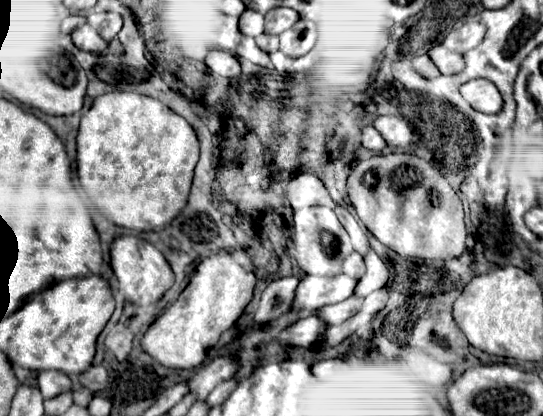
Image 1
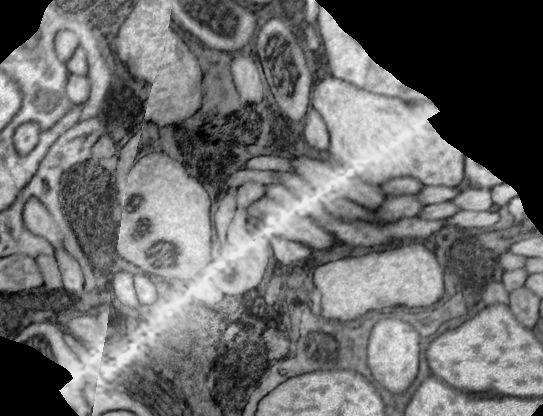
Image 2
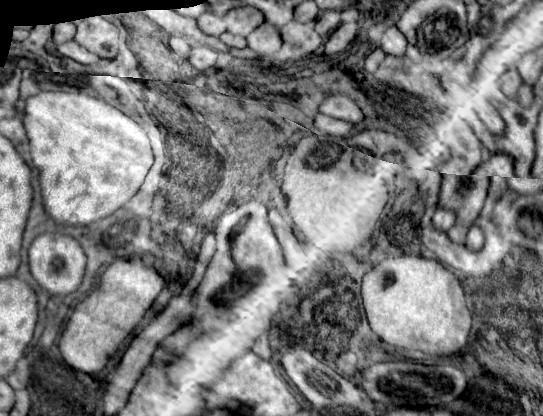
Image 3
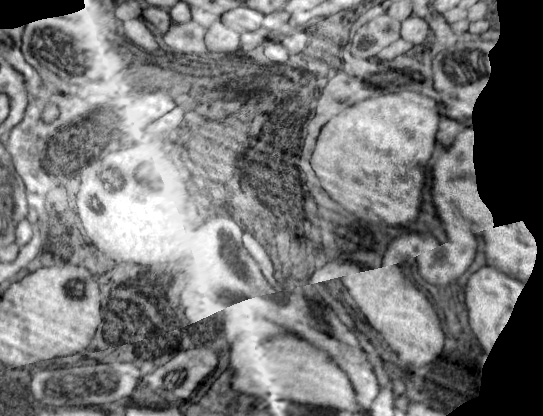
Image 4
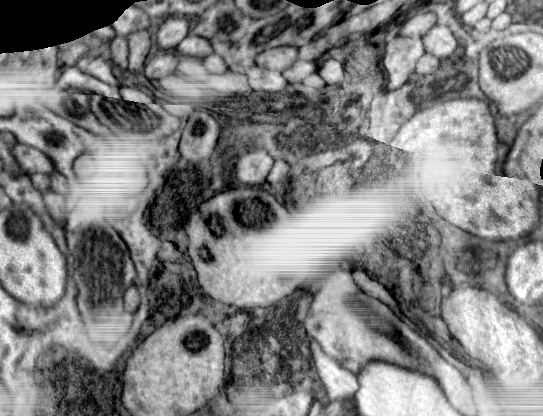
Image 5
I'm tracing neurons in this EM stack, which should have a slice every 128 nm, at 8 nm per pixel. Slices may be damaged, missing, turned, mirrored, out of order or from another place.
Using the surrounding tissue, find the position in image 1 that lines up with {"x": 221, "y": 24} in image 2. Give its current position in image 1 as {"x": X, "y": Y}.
{"x": 474, "y": 392}

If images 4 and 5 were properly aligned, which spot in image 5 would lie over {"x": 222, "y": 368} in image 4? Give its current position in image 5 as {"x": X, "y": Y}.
{"x": 317, "y": 409}

